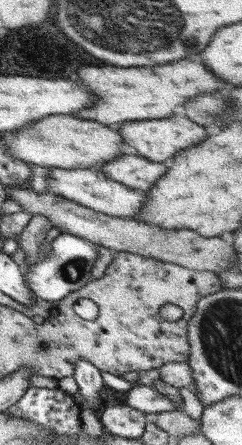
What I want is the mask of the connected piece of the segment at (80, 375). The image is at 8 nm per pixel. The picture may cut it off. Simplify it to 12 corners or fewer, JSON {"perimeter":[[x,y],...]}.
{"perimeter":[[77,359],[74,374],[83,397],[82,409],[102,406],[101,371]]}

